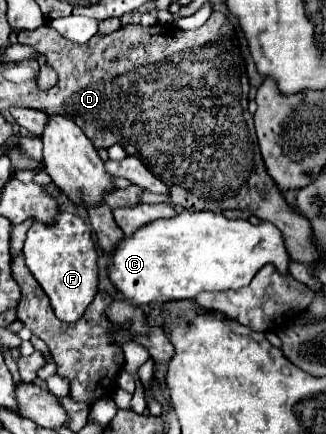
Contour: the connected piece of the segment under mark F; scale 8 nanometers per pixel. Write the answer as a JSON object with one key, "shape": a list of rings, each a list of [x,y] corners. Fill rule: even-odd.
{"shape":[[[61,211],[57,215],[57,223],[45,225],[35,221],[27,231],[27,239],[23,245],[23,255],[29,271],[39,281],[41,289],[51,301],[55,315],[63,323],[75,323],[83,317],[85,309],[97,295],[99,285],[99,269],[97,269],[97,251],[91,233],[91,225],[79,219],[73,213]]]}

